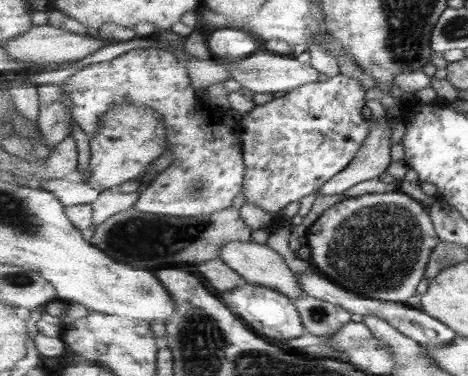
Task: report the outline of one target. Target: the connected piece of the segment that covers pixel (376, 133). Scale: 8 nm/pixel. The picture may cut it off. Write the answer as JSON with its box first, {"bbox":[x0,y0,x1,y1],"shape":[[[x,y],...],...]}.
{"bbox":[321,101,394,196],"shape":[[[376,101],[368,102],[367,107],[371,110],[376,123],[371,125],[371,133],[365,145],[349,166],[321,189],[322,196],[348,194],[350,189],[357,187],[358,184],[378,179],[380,174],[387,173],[393,163],[390,154],[392,152],[390,120],[394,117],[389,118],[386,108]]]}

